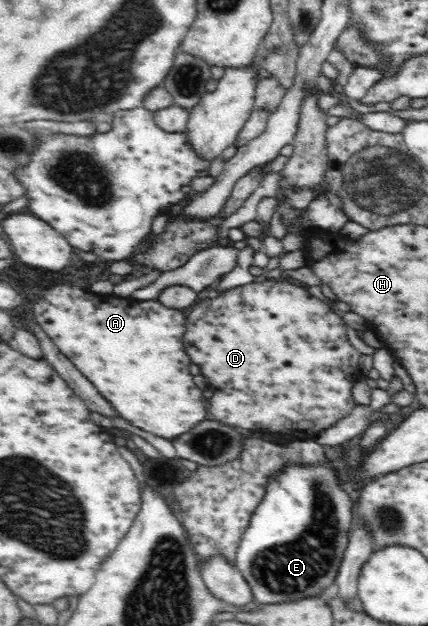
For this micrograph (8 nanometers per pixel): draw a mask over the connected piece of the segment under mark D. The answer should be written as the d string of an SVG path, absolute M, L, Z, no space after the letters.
M288 279L252 282L228 290L226 296L194 306L188 312L181 348L210 378L214 388L210 400L212 419L250 431L270 430L292 434L300 441L312 441L316 434L348 416L356 406L352 387L362 377L358 365L361 353L350 342L346 326L341 315L311 294L306 285Z

